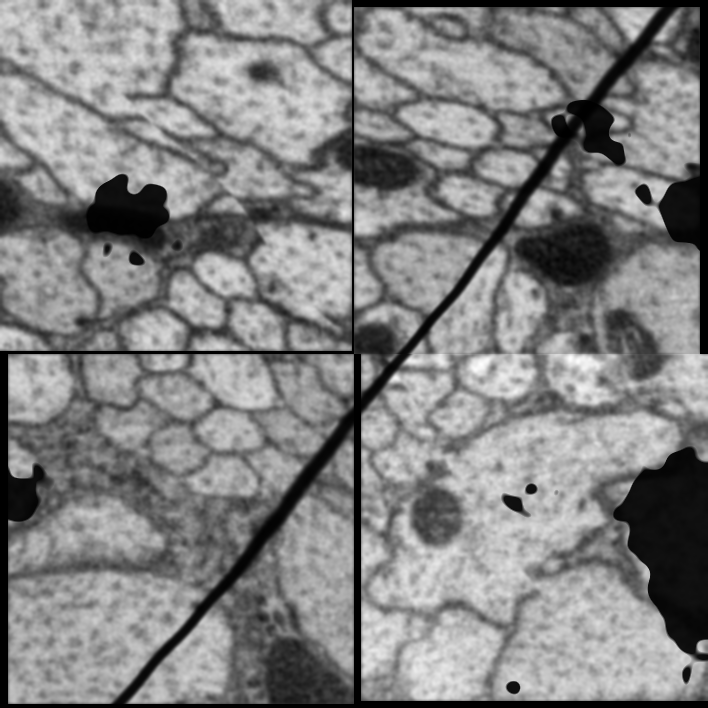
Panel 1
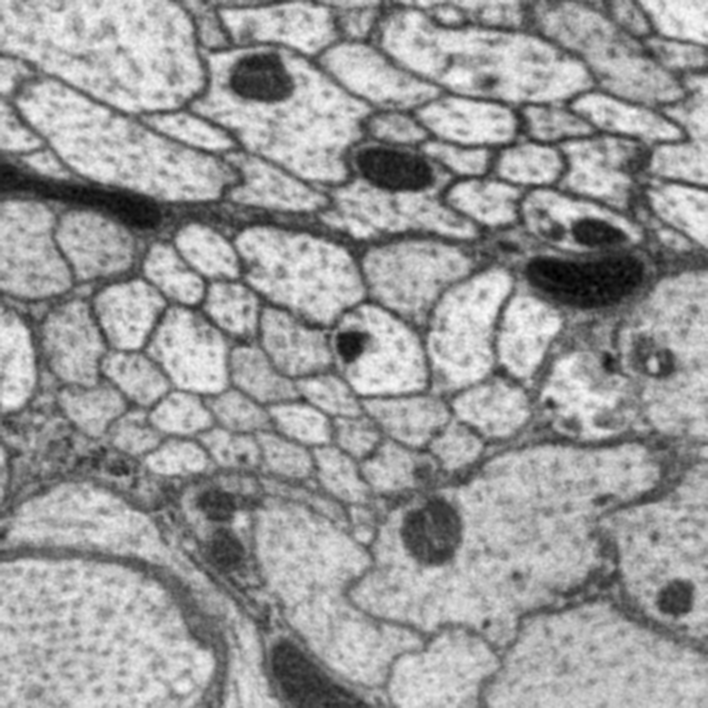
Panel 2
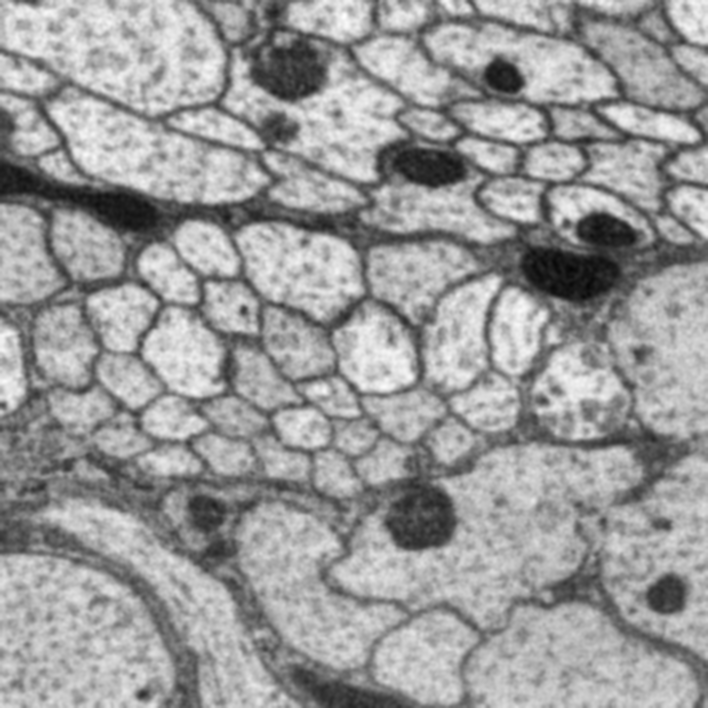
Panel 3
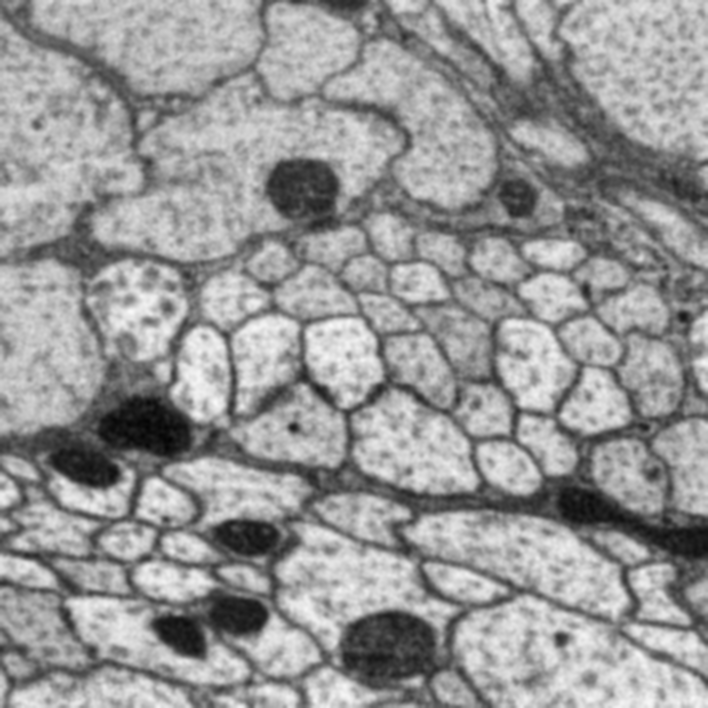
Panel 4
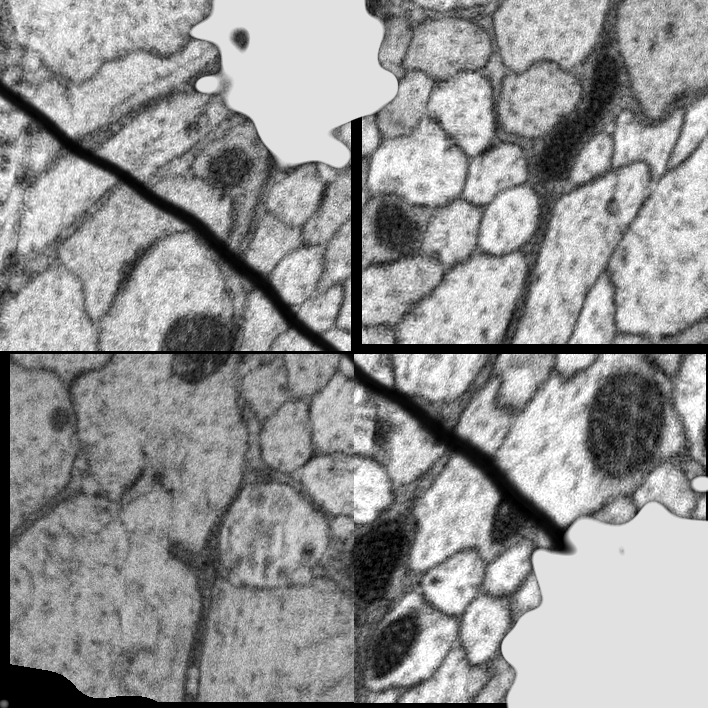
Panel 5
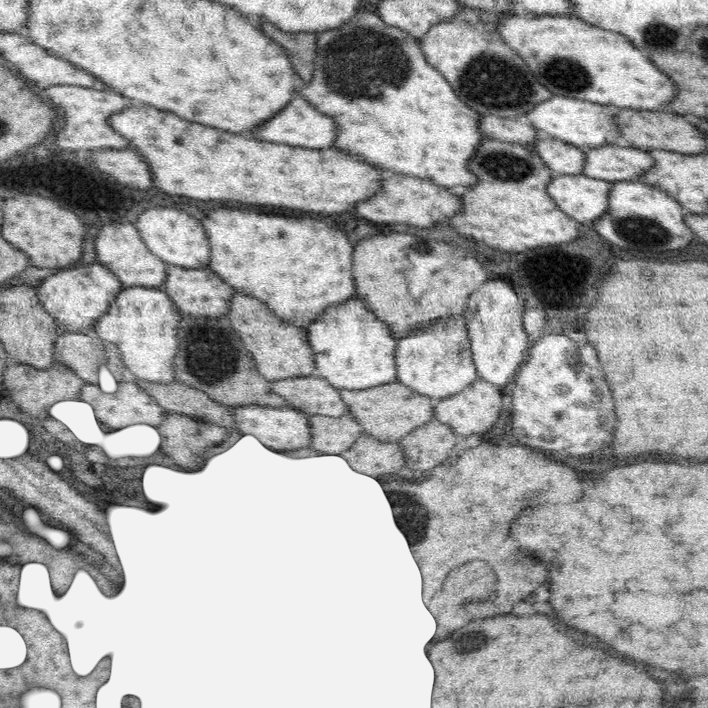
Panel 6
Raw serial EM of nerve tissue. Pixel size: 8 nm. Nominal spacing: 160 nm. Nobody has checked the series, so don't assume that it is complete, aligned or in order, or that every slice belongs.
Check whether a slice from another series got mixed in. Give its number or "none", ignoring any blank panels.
none

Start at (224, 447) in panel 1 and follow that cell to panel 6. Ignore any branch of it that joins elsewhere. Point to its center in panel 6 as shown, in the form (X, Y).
(123, 406)

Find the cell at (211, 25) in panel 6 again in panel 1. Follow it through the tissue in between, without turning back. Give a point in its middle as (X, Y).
(56, 7)

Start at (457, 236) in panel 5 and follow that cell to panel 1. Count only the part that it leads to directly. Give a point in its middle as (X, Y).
(258, 326)

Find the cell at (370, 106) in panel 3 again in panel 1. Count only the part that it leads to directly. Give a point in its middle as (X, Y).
(272, 93)

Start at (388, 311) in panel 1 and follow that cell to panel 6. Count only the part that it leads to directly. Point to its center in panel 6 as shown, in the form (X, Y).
(355, 351)

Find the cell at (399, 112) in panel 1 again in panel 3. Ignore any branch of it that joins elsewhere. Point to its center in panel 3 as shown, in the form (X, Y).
(497, 120)

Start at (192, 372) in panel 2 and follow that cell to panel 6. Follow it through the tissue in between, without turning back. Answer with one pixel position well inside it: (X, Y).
(143, 324)

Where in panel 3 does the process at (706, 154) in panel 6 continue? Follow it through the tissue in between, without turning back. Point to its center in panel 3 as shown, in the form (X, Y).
(631, 168)

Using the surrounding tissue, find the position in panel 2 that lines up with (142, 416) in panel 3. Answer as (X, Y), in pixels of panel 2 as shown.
(141, 411)

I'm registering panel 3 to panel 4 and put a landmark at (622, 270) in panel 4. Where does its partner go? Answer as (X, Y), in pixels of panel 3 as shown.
(88, 445)

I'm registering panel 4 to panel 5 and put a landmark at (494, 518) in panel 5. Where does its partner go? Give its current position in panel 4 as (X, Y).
(212, 522)

